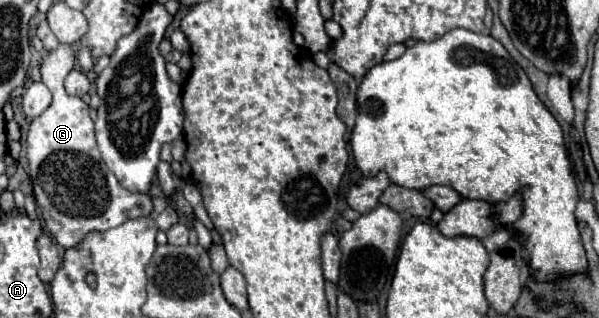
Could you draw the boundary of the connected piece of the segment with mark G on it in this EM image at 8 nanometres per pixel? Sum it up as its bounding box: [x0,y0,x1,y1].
[25,44,153,250]

